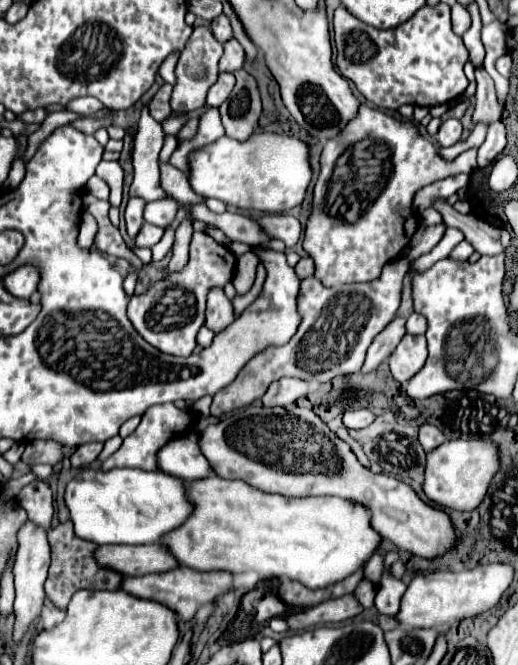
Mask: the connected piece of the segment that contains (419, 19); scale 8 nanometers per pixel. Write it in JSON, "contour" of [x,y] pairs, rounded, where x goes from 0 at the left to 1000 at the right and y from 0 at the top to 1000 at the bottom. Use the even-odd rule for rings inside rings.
{"contour":[[[844,5],[840,11],[813,11],[786,35],[774,35],[763,44],[724,44],[716,38],[705,38],[701,32],[685,29],[666,11],[647,14],[643,26],[643,56],[651,68],[651,104],[662,116],[678,119],[689,131],[689,137],[716,155],[739,164],[770,164],[774,158],[809,158],[809,161],[836,161],[836,158],[855,158],[902,134],[902,116],[894,110],[894,98],[902,95],[905,83],[902,74],[890,62],[871,47],[871,11],[859,5]]]}

